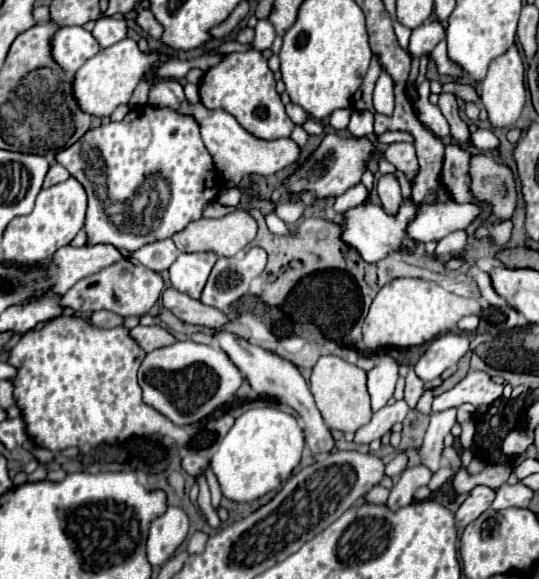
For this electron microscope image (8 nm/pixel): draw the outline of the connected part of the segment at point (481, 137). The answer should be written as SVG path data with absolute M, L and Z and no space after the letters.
M477 130L477 132L473 132L473 144L479 150L495 150L499 146L499 140L491 130L489 130L489 134L485 130Z

